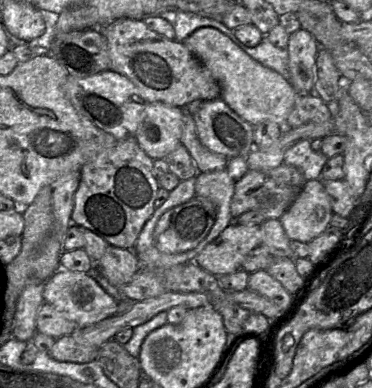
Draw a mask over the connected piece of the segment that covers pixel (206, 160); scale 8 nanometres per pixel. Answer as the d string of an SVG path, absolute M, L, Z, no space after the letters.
M186 108L182 109L184 114L181 142L194 159L198 170L203 173L226 169L229 158L209 150L202 144L197 134L193 115Z

